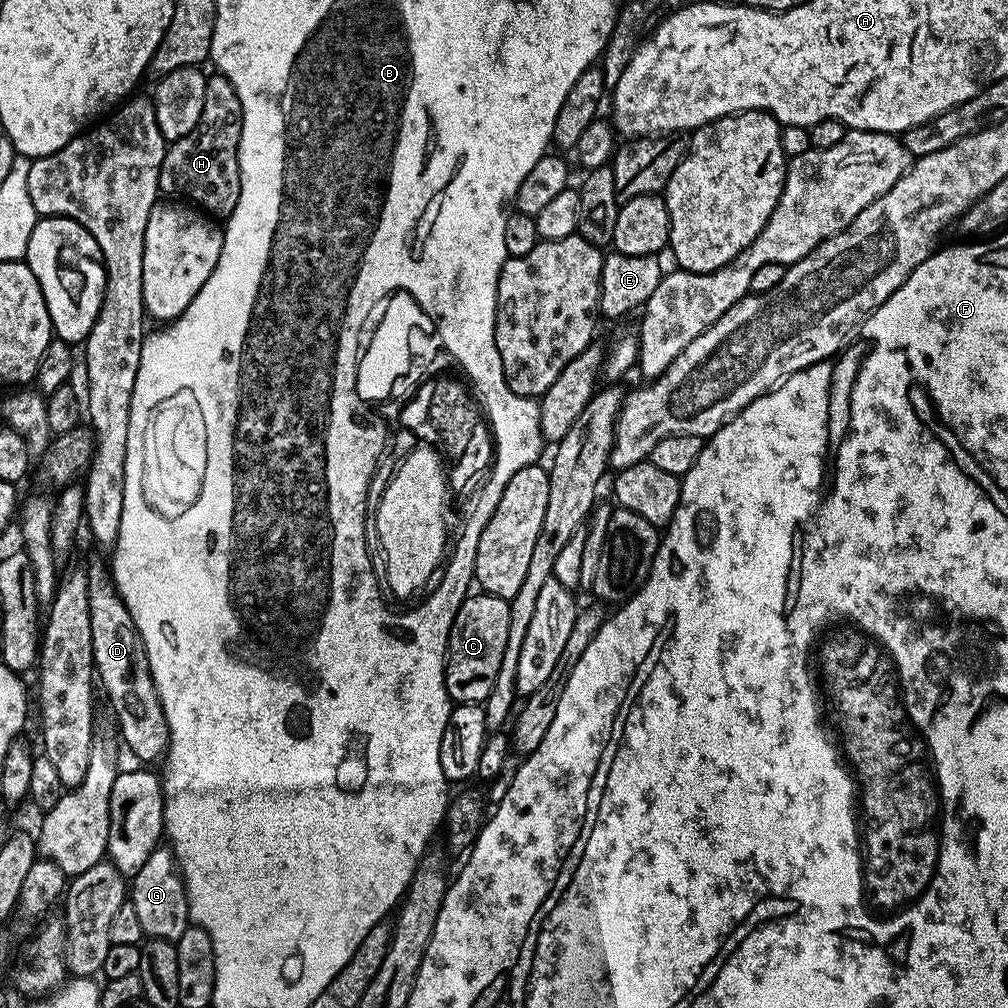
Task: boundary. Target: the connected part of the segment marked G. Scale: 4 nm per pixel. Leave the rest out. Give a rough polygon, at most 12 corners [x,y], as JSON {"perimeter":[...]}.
{"perimeter":[[171,847],[131,877],[145,937],[174,942],[190,927]]}

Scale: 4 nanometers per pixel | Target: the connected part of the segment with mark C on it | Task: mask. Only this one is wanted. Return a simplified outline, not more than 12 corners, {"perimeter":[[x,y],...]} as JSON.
{"perimeter":[[483,590],[448,635],[446,690],[483,704],[494,690],[510,603]]}

